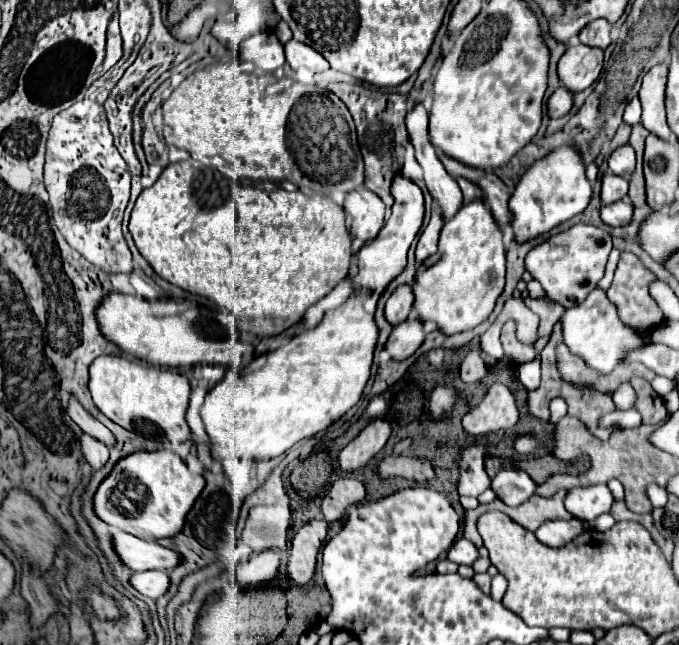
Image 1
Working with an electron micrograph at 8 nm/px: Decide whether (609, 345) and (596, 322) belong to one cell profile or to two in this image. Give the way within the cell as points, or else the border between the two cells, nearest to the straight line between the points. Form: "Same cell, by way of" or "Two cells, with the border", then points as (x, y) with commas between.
Same cell, by way of (602, 334)

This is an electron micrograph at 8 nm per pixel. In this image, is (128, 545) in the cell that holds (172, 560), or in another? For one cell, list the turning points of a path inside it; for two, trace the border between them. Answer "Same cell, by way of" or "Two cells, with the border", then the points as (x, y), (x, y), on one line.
Same cell, by way of (160, 552)

